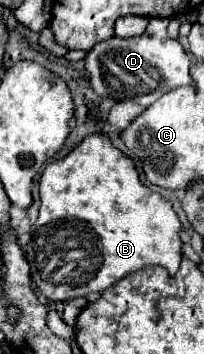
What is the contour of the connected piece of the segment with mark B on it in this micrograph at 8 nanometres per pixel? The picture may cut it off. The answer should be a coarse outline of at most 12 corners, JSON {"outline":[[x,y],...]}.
{"outline":[[109,136],[39,180],[25,248],[49,302],[149,264],[181,228]]}

